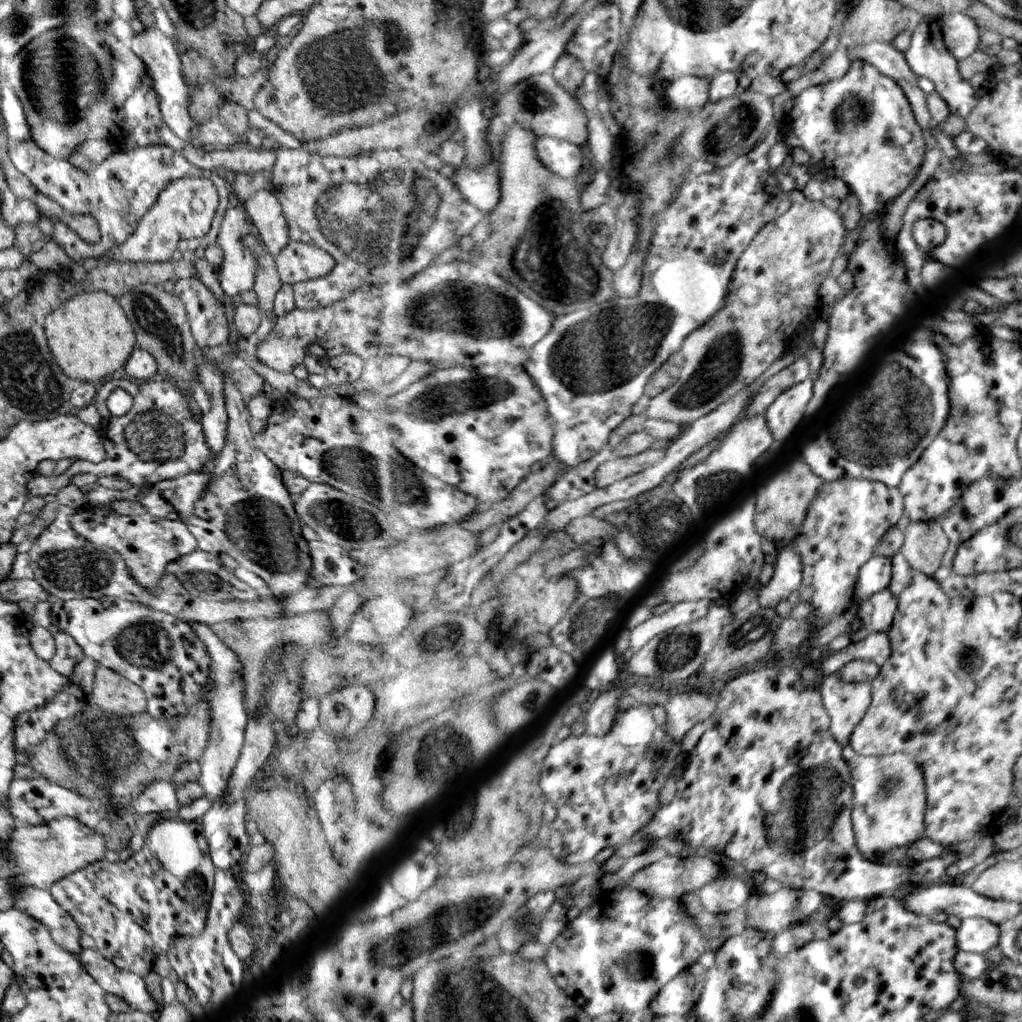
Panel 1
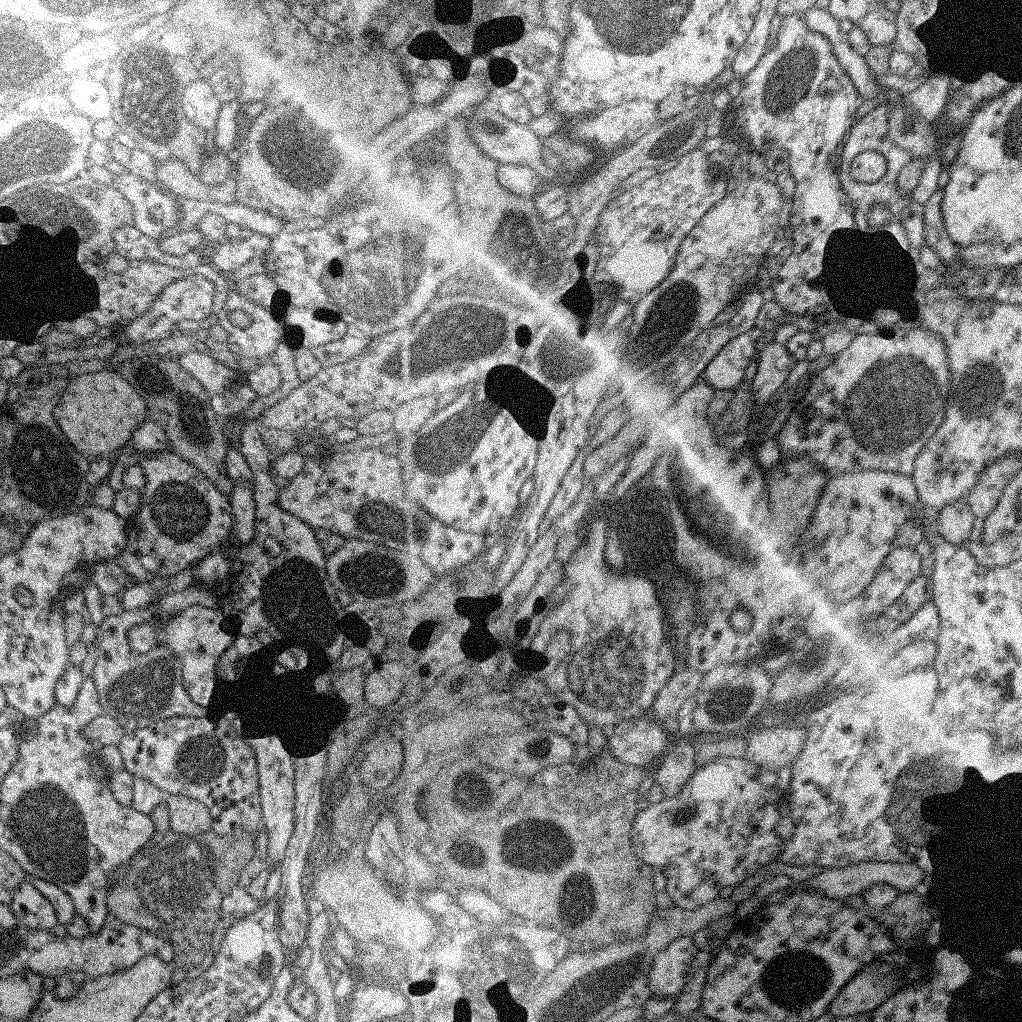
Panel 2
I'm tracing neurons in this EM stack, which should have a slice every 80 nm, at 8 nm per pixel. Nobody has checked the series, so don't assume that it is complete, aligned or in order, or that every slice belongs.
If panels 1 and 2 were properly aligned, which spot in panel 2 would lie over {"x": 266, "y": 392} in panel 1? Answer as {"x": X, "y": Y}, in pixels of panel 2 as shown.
{"x": 295, "y": 450}

